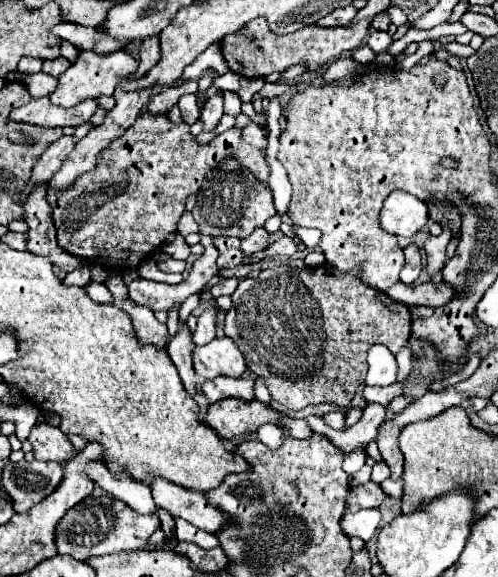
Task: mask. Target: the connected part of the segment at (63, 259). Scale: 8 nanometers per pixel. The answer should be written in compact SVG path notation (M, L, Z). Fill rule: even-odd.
M35 186L31 198L27 198L25 204L25 222L29 224L27 250L37 256L47 256L51 258L53 266L71 272L87 262L83 262L83 258L67 254L67 250L59 250L51 210L53 206L47 202L47 190L43 186Z

